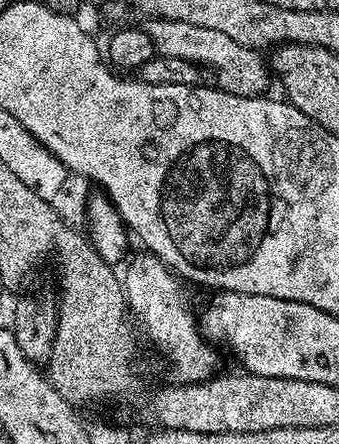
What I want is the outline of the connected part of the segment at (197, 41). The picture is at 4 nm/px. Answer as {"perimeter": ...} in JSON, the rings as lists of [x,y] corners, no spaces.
{"perimeter":[[[174,19],[149,20],[146,30],[159,56],[170,55],[173,59],[186,59],[209,70],[212,68],[216,72],[215,84],[228,93],[239,97],[259,97],[267,94],[268,88],[274,85],[269,62],[265,58],[263,61],[257,50],[234,43],[234,39],[222,31],[210,31],[210,27],[194,27],[191,23],[178,23]]]}

